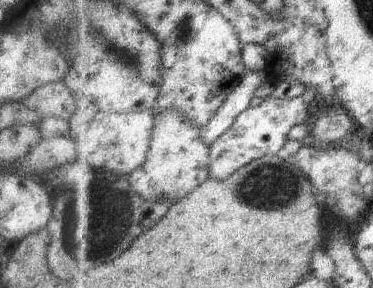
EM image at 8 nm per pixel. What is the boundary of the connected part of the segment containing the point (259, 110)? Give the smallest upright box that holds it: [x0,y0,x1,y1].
[210,86,320,180]

